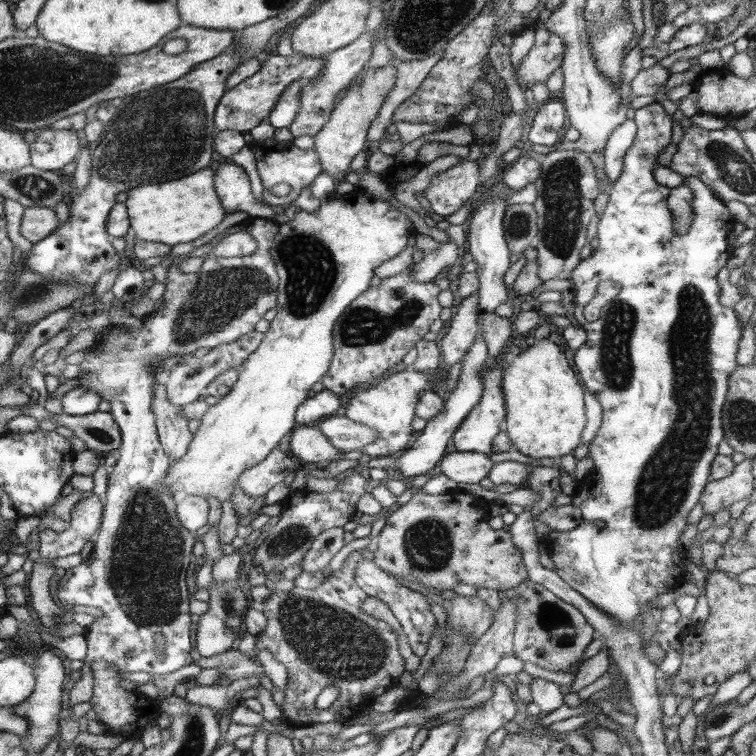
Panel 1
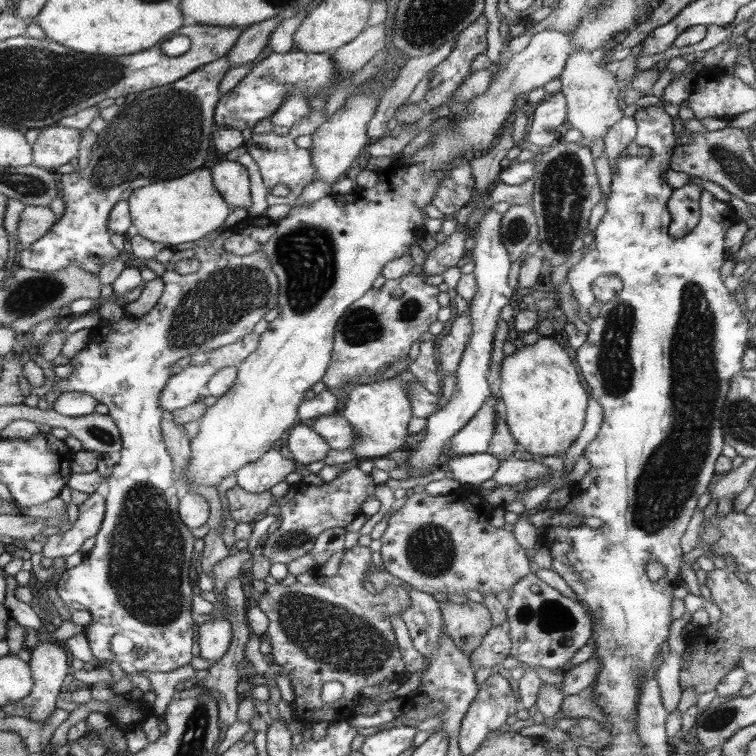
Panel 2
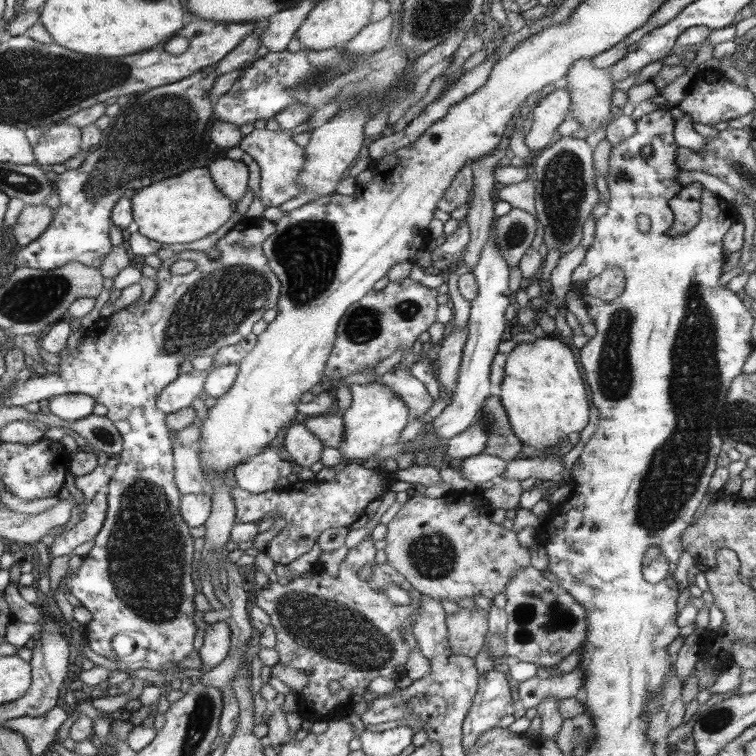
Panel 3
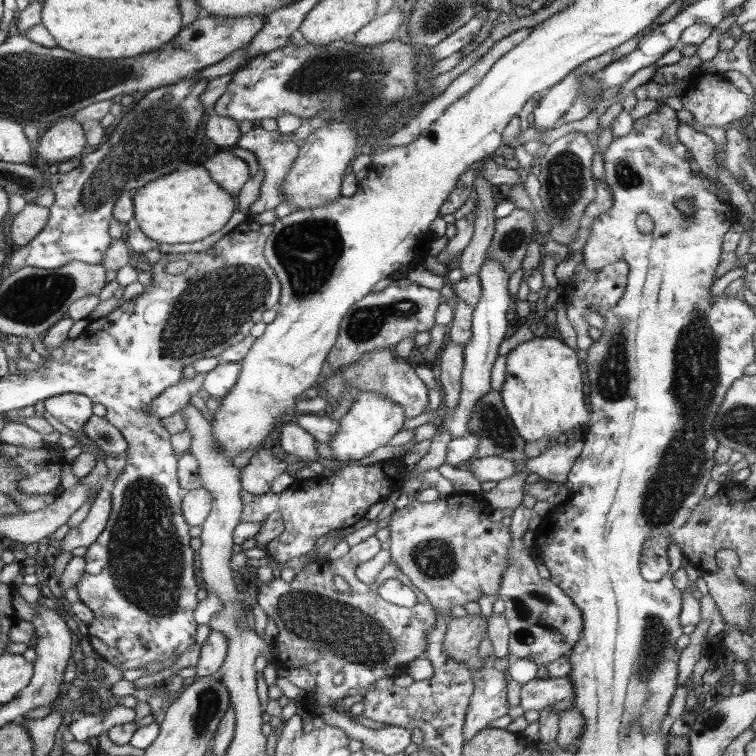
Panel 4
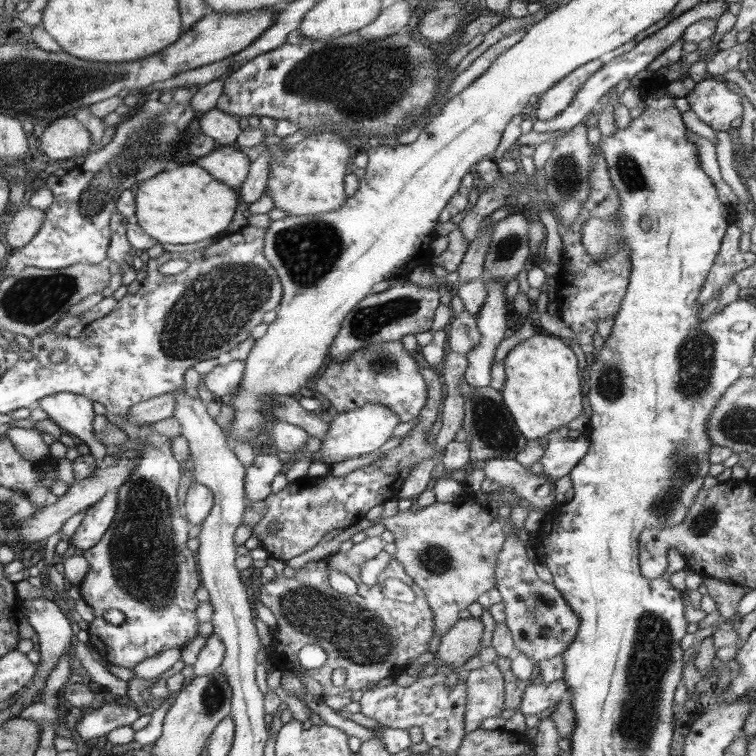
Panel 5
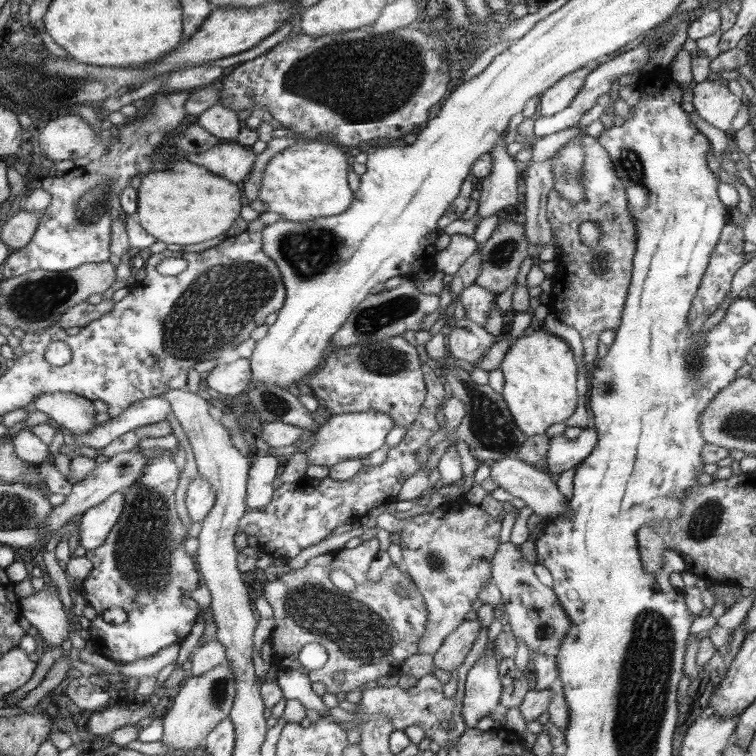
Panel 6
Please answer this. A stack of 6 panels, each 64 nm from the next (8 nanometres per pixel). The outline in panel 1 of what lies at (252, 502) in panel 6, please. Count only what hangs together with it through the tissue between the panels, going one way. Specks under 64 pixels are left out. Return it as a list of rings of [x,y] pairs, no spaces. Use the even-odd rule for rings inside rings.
[[[274,450],[262,463],[244,470],[238,478],[237,486],[248,496],[265,496],[276,484],[283,482],[286,476],[295,473],[296,469],[292,458],[280,450]]]

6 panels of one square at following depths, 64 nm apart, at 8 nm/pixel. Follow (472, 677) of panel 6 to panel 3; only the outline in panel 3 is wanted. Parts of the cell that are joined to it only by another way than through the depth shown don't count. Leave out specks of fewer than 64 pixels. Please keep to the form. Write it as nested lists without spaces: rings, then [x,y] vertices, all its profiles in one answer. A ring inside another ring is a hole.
[[[493,668],[479,675],[478,682],[472,707],[463,722],[464,750],[478,742],[480,735],[487,730],[498,727],[500,720],[514,714],[518,707],[504,673]]]

